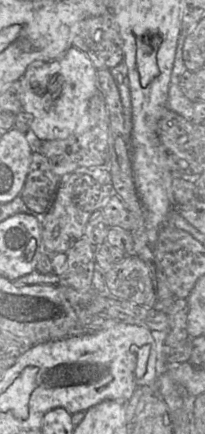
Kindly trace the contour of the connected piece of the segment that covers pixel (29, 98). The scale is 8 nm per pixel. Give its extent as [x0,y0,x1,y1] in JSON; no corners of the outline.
[20,47,98,141]

